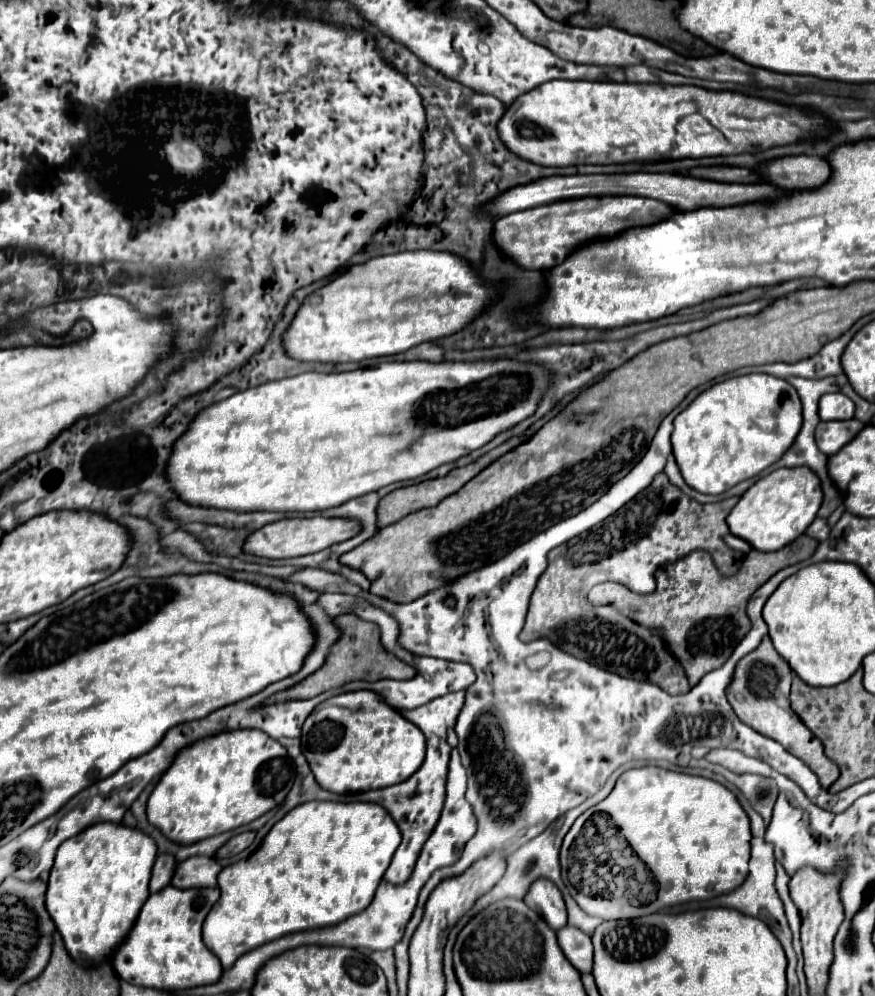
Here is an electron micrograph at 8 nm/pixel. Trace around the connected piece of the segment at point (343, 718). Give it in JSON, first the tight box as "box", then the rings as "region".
{"box":[301,690,425,792],"region":[[[357,690],[319,704],[305,720],[301,750],[321,788],[329,792],[367,792],[407,780],[425,758],[423,732],[391,708],[379,694]]]}

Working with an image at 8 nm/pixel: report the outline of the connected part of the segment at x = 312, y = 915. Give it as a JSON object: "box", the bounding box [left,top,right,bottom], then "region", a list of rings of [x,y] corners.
{"box":[203,802,401,968],"region":[[[307,802],[307,804],[301,804],[299,808],[293,808],[291,812],[287,812],[287,816],[283,816],[271,830],[269,834],[263,838],[261,846],[249,856],[249,858],[243,858],[235,864],[229,864],[225,866],[221,872],[219,872],[219,890],[221,890],[221,896],[215,904],[215,908],[211,908],[211,912],[207,914],[207,928],[203,924],[203,942],[207,942],[207,948],[211,948],[211,952],[215,952],[215,956],[221,960],[223,968],[231,968],[231,964],[243,956],[245,952],[249,952],[251,948],[259,948],[271,940],[277,940],[285,934],[291,934],[291,932],[301,932],[301,930],[309,930],[309,928],[321,928],[321,926],[333,926],[333,924],[339,924],[341,920],[345,920],[347,916],[353,916],[353,914],[359,914],[363,908],[367,908],[375,896],[375,890],[385,874],[385,870],[389,868],[391,864],[391,858],[397,850],[397,846],[401,844],[401,832],[397,828],[397,824],[391,820],[389,812],[385,808],[381,808],[379,804],[373,804],[373,802],[349,802],[349,804],[343,804],[343,802]]]}

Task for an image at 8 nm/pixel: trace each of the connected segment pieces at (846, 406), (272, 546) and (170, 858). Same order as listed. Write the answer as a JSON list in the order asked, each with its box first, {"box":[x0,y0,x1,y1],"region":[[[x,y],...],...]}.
[{"box":[819,392,855,420],"region":[[[841,392],[825,394],[819,402],[821,420],[851,420],[855,414],[855,404]]]},{"box":[245,516,361,558],"region":[[[323,516],[283,518],[279,522],[273,522],[255,530],[245,542],[245,552],[265,556],[265,558],[295,558],[295,556],[313,554],[333,544],[345,542],[355,534],[359,534],[359,530],[361,530],[361,524],[357,520],[347,520],[347,518],[323,518]]]},{"box":[149,854,177,892],"region":[[[159,854],[157,856],[155,866],[153,866],[151,884],[149,884],[151,892],[159,892],[161,888],[165,888],[165,886],[171,884],[171,876],[173,876],[175,864],[177,864],[177,860],[175,860],[173,854]]]}]

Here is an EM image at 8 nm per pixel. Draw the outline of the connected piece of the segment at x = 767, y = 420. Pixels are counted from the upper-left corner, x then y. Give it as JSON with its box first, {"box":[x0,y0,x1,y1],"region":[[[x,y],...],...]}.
{"box":[673,374,801,494],"region":[[[771,374],[735,376],[701,392],[675,418],[673,454],[691,488],[721,494],[775,464],[795,442],[801,422],[801,400],[787,380]]]}

